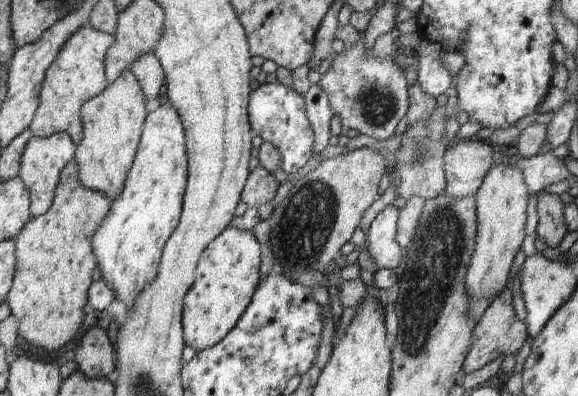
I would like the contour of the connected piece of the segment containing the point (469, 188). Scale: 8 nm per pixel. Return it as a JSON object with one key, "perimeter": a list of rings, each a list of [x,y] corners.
{"perimeter":[[[460,140],[451,143],[445,150],[443,161],[447,185],[445,192],[451,197],[474,197],[485,174],[493,163],[495,147],[487,140]]]}

